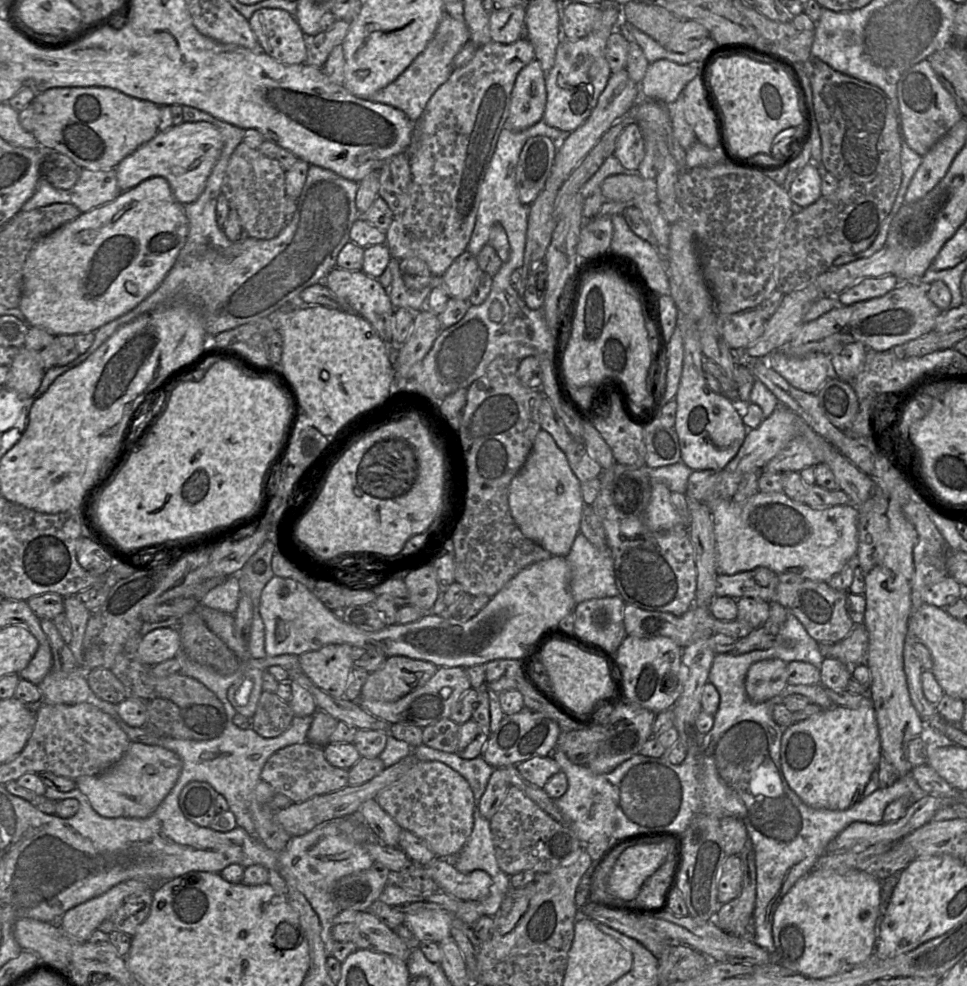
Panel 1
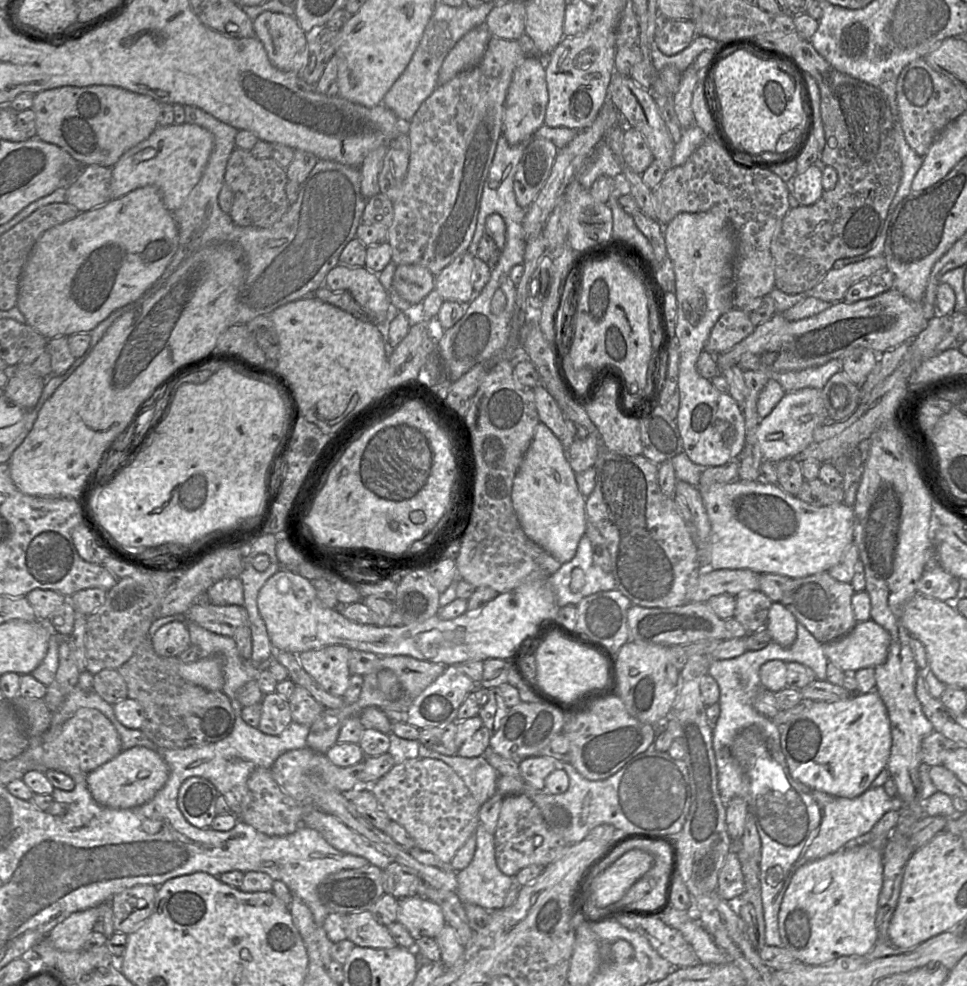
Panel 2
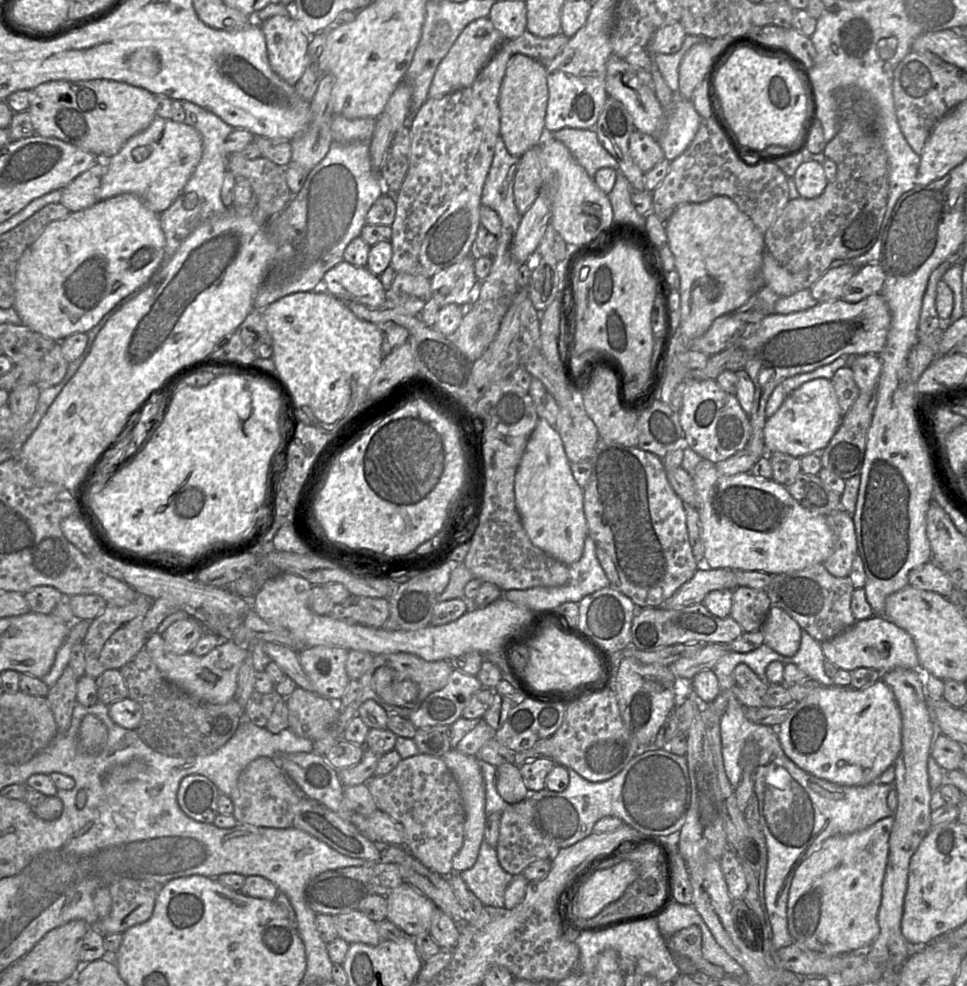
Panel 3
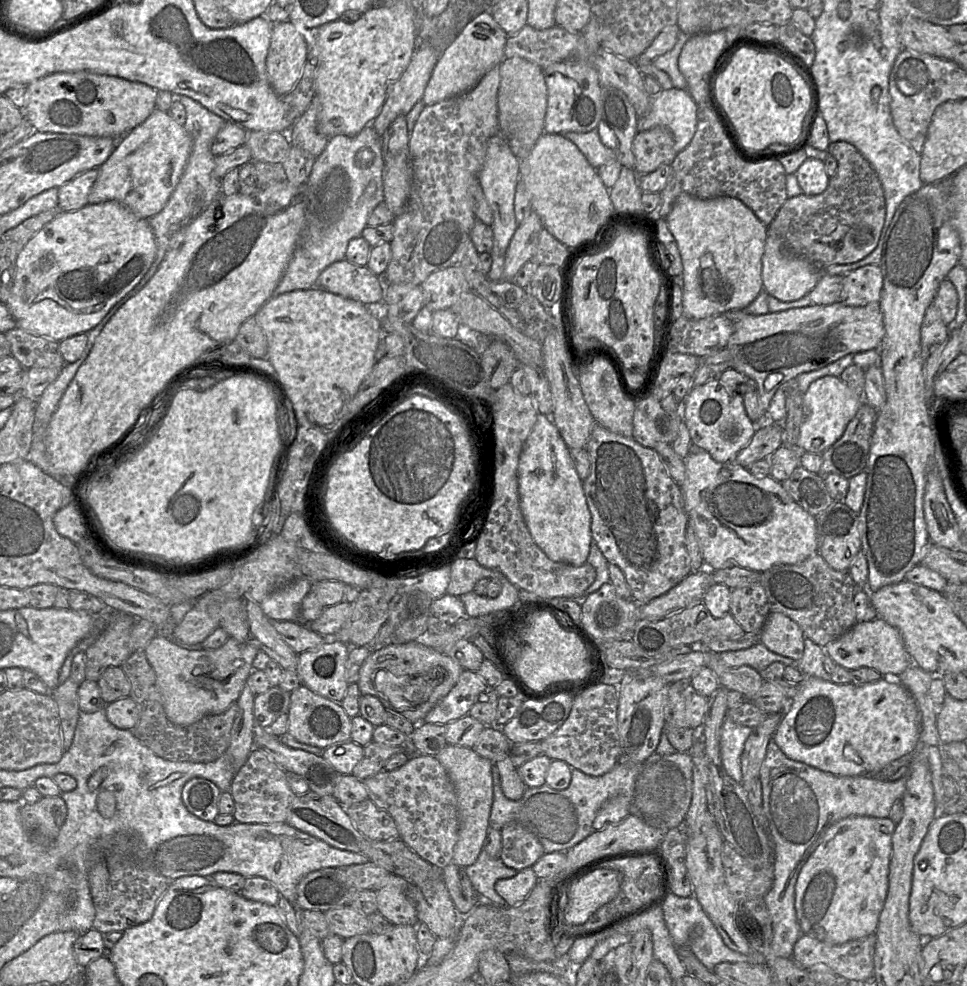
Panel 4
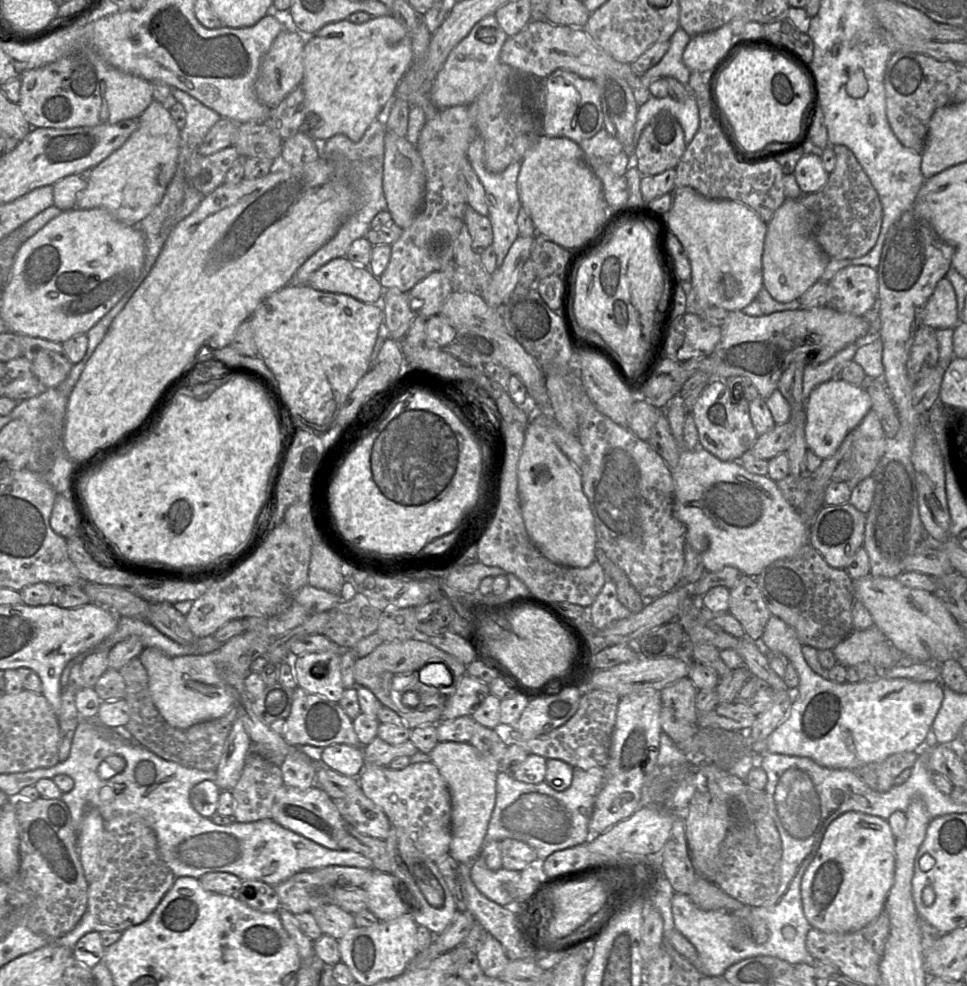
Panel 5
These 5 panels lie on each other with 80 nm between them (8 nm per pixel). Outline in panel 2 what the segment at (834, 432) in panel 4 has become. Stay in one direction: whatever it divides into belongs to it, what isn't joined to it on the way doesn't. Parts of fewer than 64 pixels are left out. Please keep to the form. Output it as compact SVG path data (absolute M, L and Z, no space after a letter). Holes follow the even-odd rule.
M804 388L794 392L787 392L772 412L761 419L756 436L764 461L777 462L793 458L813 441L814 430L825 424L828 419L824 407L821 390Z

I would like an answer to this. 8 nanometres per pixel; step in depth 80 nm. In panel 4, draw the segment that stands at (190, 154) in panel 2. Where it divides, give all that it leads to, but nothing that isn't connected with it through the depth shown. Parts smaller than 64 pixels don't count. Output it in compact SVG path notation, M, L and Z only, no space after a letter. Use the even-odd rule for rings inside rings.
M154 109L139 126L116 142L109 158L99 167L88 204L118 201L143 219L158 214L177 186L191 153L192 141L184 127L168 112Z

